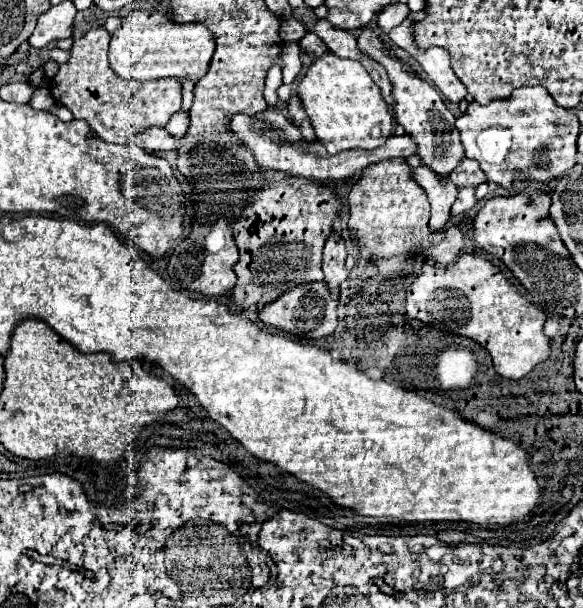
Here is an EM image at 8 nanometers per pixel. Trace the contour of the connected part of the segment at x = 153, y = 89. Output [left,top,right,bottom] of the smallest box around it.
[49,26,181,144]

